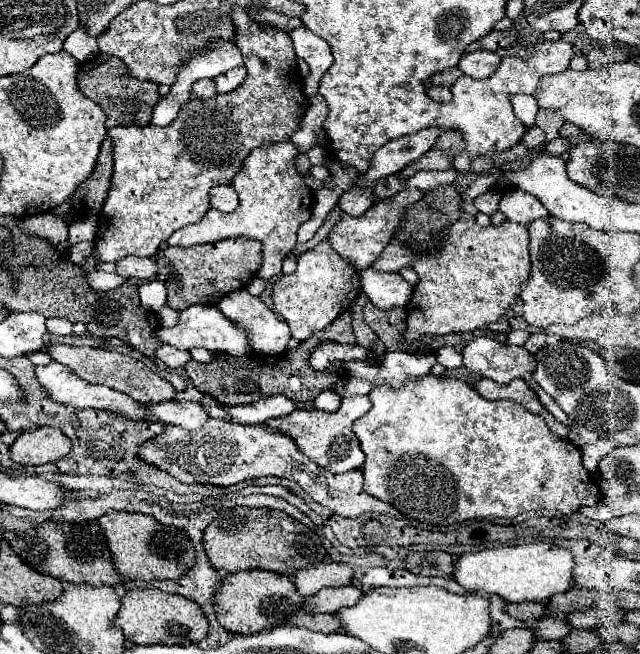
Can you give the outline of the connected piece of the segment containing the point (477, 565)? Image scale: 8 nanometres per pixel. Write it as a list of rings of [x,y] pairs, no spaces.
[[[540,542],[540,544],[522,544],[522,546],[502,546],[502,548],[480,550],[474,554],[462,554],[454,564],[454,580],[468,592],[498,594],[506,602],[544,602],[552,594],[566,592],[572,588],[572,584],[570,584],[572,566],[574,566],[572,552],[566,548],[560,548],[556,544]]]

